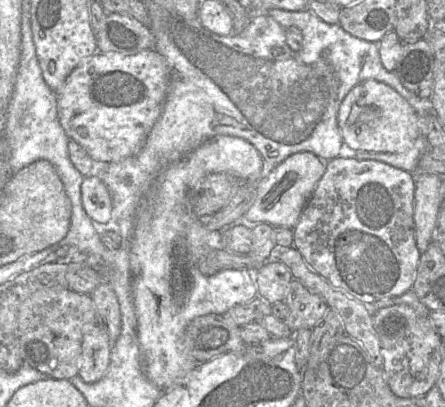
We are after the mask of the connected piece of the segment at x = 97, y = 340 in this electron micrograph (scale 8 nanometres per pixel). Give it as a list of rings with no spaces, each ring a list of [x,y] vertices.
[[[90,323],[83,328],[82,353],[78,374],[85,383],[99,381],[106,373],[111,358],[112,347],[107,333],[96,323]]]

